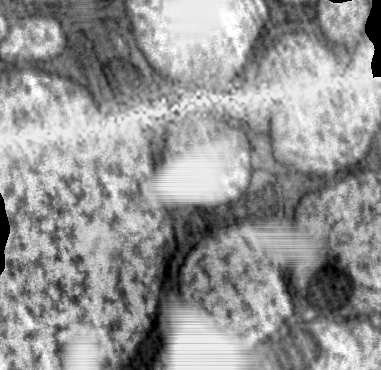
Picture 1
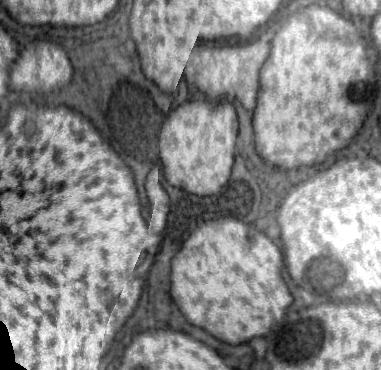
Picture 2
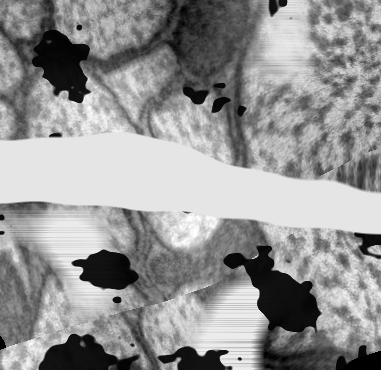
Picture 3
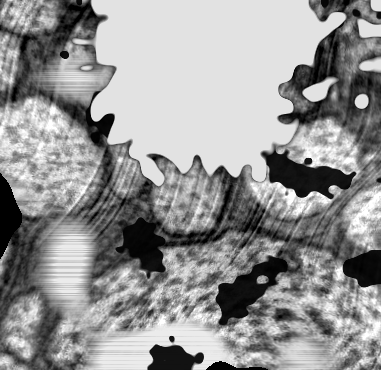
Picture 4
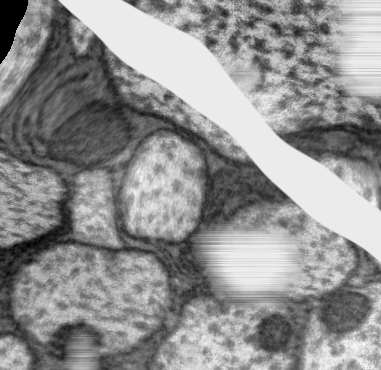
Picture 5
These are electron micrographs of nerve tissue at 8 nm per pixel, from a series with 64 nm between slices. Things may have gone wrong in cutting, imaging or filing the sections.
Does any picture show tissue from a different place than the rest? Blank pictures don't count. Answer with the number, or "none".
none

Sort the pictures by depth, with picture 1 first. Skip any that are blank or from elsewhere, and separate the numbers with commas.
1, 4, 2, 3, 5

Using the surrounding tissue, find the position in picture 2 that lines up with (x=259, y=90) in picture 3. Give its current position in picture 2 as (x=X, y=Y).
(x=114, y=189)

